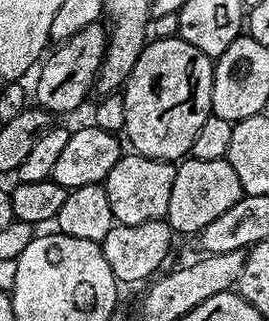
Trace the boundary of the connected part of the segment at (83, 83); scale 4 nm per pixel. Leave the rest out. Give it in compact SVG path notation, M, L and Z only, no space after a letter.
M101 24L84 27L71 38L61 42L56 51L51 50L49 55L41 62L37 70L36 85L32 87L32 95L36 97L35 104L45 109L51 115L57 113L74 113L86 101L90 89L95 88L98 72L106 54L108 33Z

